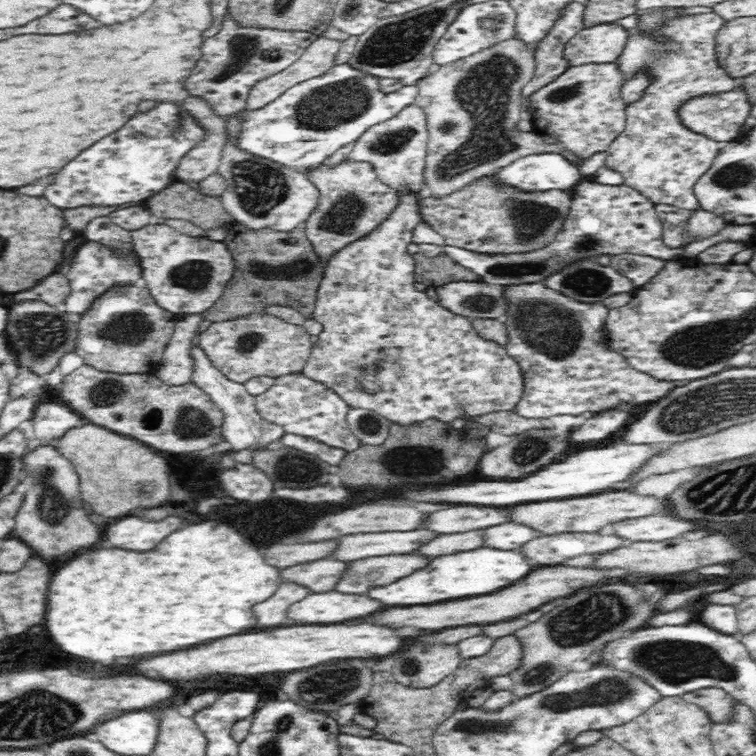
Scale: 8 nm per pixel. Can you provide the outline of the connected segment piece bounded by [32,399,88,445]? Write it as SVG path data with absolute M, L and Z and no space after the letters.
M56 399L48 402L38 401L34 406L32 419L35 436L44 445L48 445L52 438L64 434L68 428L82 426L88 421L68 404Z

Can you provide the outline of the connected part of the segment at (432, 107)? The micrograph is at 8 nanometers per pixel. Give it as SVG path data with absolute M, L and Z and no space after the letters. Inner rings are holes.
M516 35L510 38L502 39L500 42L491 43L490 46L478 50L466 58L461 58L456 60L456 62L451 62L440 66L438 70L434 73L429 73L426 75L426 78L423 78L418 84L419 89L418 98L416 98L415 105L417 105L425 114L427 119L427 130L428 130L428 150L425 159L425 169L422 172L422 188L423 191L422 197L430 197L431 200L441 201L446 197L449 197L452 193L457 193L459 190L465 188L470 184L473 184L474 181L480 181L484 177L490 176L494 170L508 166L512 162L519 160L520 158L525 158L526 156L531 156L534 154L558 154L561 158L564 158L569 164L579 169L581 166L586 164L588 159L584 157L578 157L576 153L572 153L572 150L568 150L560 146L558 143L552 143L549 139L538 136L536 133L518 133L516 132L515 127L518 125L518 122L524 117L524 111L522 102L524 100L523 89L526 86L527 82L534 76L535 73L535 54L533 49L529 47L527 42L524 42L522 39L518 38Z

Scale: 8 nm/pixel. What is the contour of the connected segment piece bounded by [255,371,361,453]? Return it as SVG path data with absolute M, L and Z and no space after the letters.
M302 371L274 378L273 385L265 393L255 397L255 409L264 420L282 427L285 432L315 438L347 453L361 445L361 440L346 423L349 407L337 391L310 378Z

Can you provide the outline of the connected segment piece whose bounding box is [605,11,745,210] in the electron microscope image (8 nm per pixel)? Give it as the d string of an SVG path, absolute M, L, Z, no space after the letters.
M714 11L692 15L660 14L651 25L648 25L641 15L638 15L630 25L624 25L623 21L608 23L612 27L620 25L623 32L626 32L622 54L619 54L614 62L618 65L623 78L646 77L650 79L650 84L644 90L644 96L640 100L630 102L625 107L626 125L605 150L608 153L605 164L623 176L624 185L638 191L652 204L696 210L699 204L694 196L693 186L707 170L710 170L718 154L727 145L727 142L716 142L707 136L686 129L679 122L675 112L679 104L684 99L691 98L692 95L720 93L743 88L745 81L743 77L734 78L730 75L728 70L721 65L717 55L717 34L725 23Z

